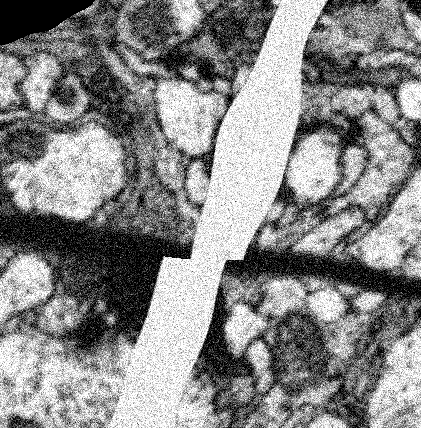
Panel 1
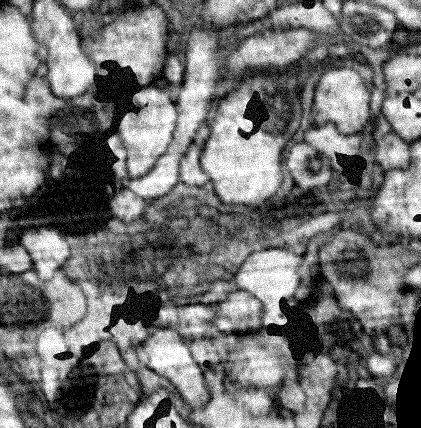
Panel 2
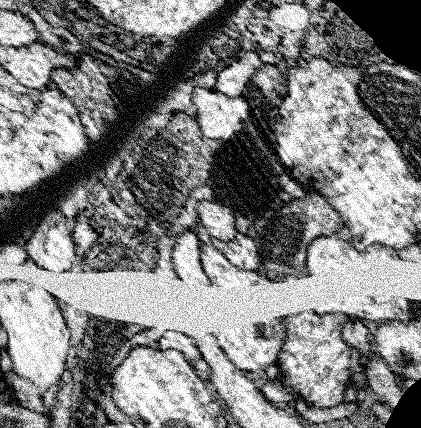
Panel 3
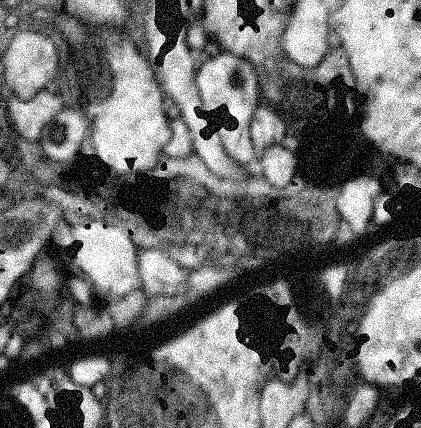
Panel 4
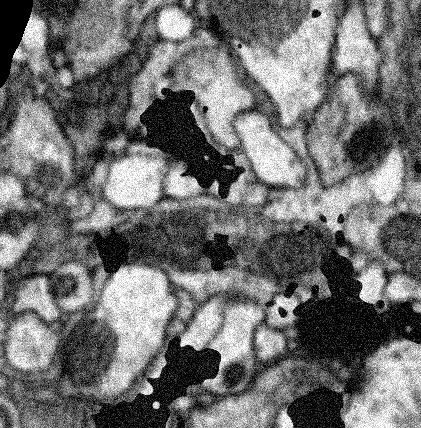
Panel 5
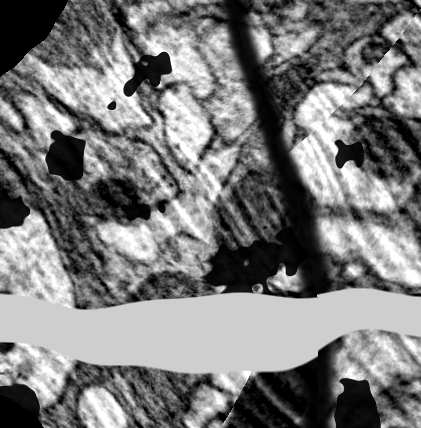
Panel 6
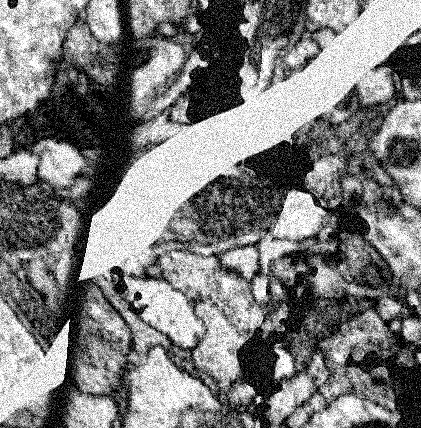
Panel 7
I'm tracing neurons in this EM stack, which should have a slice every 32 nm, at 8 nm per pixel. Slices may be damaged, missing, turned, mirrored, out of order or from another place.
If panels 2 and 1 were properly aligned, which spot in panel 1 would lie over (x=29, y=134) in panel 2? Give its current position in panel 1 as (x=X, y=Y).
(x=78, y=361)

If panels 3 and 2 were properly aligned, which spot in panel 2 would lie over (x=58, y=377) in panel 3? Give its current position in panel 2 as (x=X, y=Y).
(x=280, y=250)

